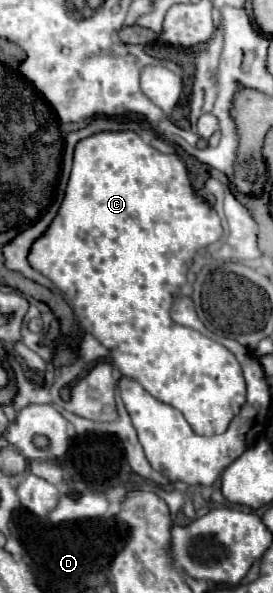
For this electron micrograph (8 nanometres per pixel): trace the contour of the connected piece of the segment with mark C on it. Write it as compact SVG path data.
M127 130L127 132L101 132L95 136L87 137L79 141L75 148L75 162L73 162L71 170L71 178L67 184L67 192L63 198L63 204L59 208L59 214L55 216L53 224L49 226L49 230L33 244L31 254L29 254L29 262L33 268L41 270L61 292L65 292L69 296L69 302L73 306L73 312L77 316L79 326L93 334L109 352L113 358L113 366L121 372L121 376L133 378L137 380L151 396L155 396L157 400L175 406L185 420L191 424L195 434L201 436L215 436L215 434L223 434L229 426L229 422L239 414L243 402L245 402L245 380L243 380L243 372L241 366L237 362L237 358L233 356L233 352L229 352L225 346L221 346L219 342L203 336L201 332L193 330L193 328L185 328L181 324L175 324L169 316L169 308L173 304L173 294L177 294L179 286L185 284L185 276L187 270L191 266L191 260L195 256L195 252L199 248L209 246L211 242L217 242L223 234L221 228L221 220L219 216L209 208L209 204L205 200L201 200L189 182L189 174L185 164L181 162L181 158L177 154L161 154L157 152L153 146L145 144L135 132Z

